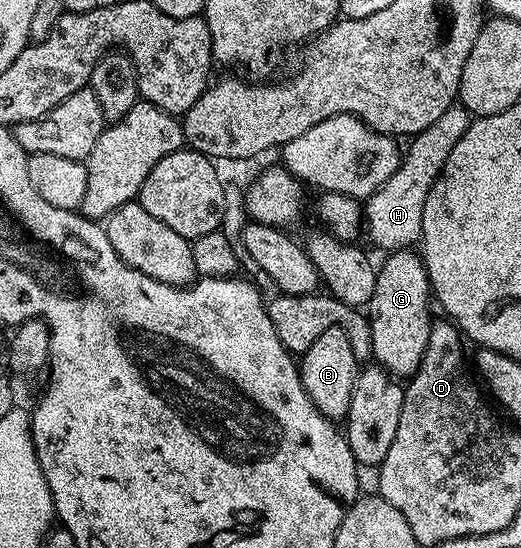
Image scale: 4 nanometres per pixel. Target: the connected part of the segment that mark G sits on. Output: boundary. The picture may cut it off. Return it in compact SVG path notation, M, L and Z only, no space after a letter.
M418 251L392 252L386 259L375 273L373 298L369 305L373 360L394 377L409 378L421 366L421 358L429 346L429 330L433 323L431 283Z

